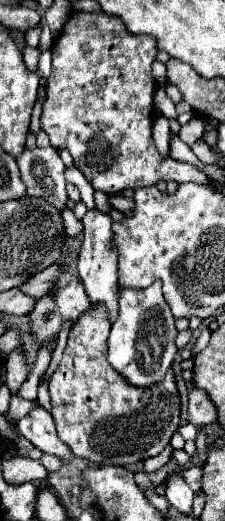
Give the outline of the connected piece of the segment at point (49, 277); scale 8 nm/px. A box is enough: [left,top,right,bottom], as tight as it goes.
[19,265,59,299]

